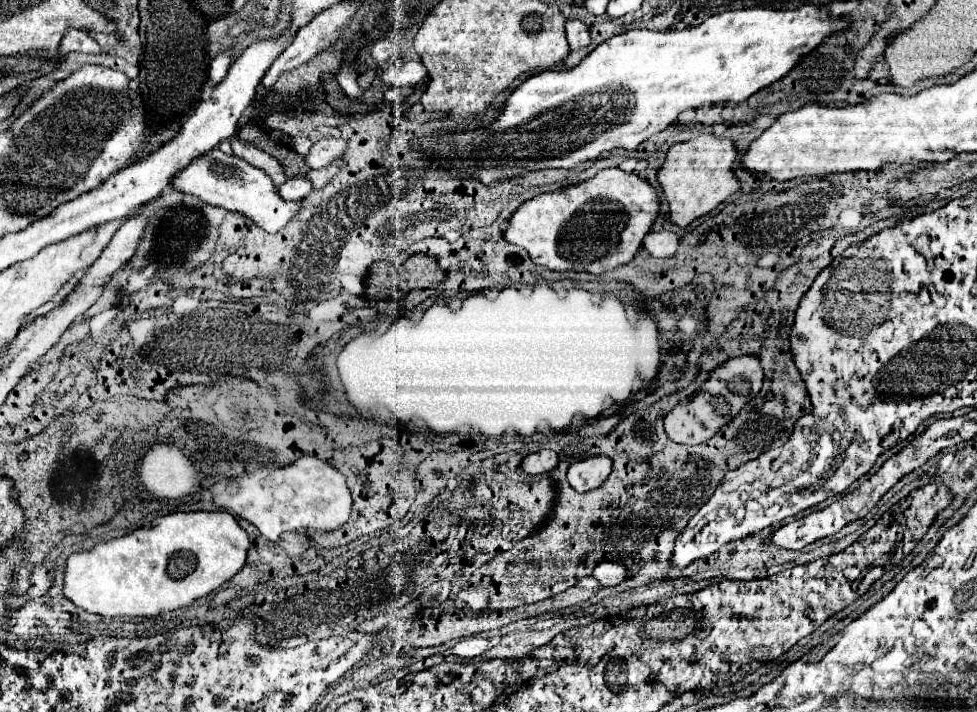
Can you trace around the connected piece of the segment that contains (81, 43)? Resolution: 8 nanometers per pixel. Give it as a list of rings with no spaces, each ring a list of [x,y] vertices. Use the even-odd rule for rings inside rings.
[[[67,29],[61,41],[61,55],[67,55],[71,51],[83,51],[83,53],[101,53],[101,47],[81,29]]]

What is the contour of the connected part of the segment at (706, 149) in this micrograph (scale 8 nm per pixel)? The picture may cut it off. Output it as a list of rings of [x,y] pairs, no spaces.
[[[703,133],[689,141],[675,143],[669,149],[665,163],[657,173],[657,179],[665,191],[667,201],[669,201],[671,221],[685,227],[693,219],[713,211],[729,195],[737,193],[741,185],[733,171],[735,159],[737,159],[737,149],[735,149],[733,141],[719,139],[713,133]]]

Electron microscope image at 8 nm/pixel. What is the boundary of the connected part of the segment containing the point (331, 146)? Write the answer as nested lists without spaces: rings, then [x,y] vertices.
[[[335,137],[321,139],[309,149],[309,153],[305,155],[305,163],[311,169],[321,169],[325,165],[331,165],[335,159],[343,157],[345,149],[347,149],[347,145],[343,139],[335,139]]]

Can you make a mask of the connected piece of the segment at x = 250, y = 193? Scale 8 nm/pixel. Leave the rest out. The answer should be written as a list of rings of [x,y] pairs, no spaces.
[[[213,147],[205,155],[195,157],[183,171],[173,175],[171,187],[179,193],[195,195],[209,205],[217,205],[227,211],[241,213],[241,215],[253,219],[261,229],[265,229],[269,233],[277,233],[301,207],[301,203],[283,201],[277,195],[277,187],[273,185],[269,175],[265,175],[265,171],[249,165],[247,161],[243,161],[235,155],[227,155],[217,147]]]

